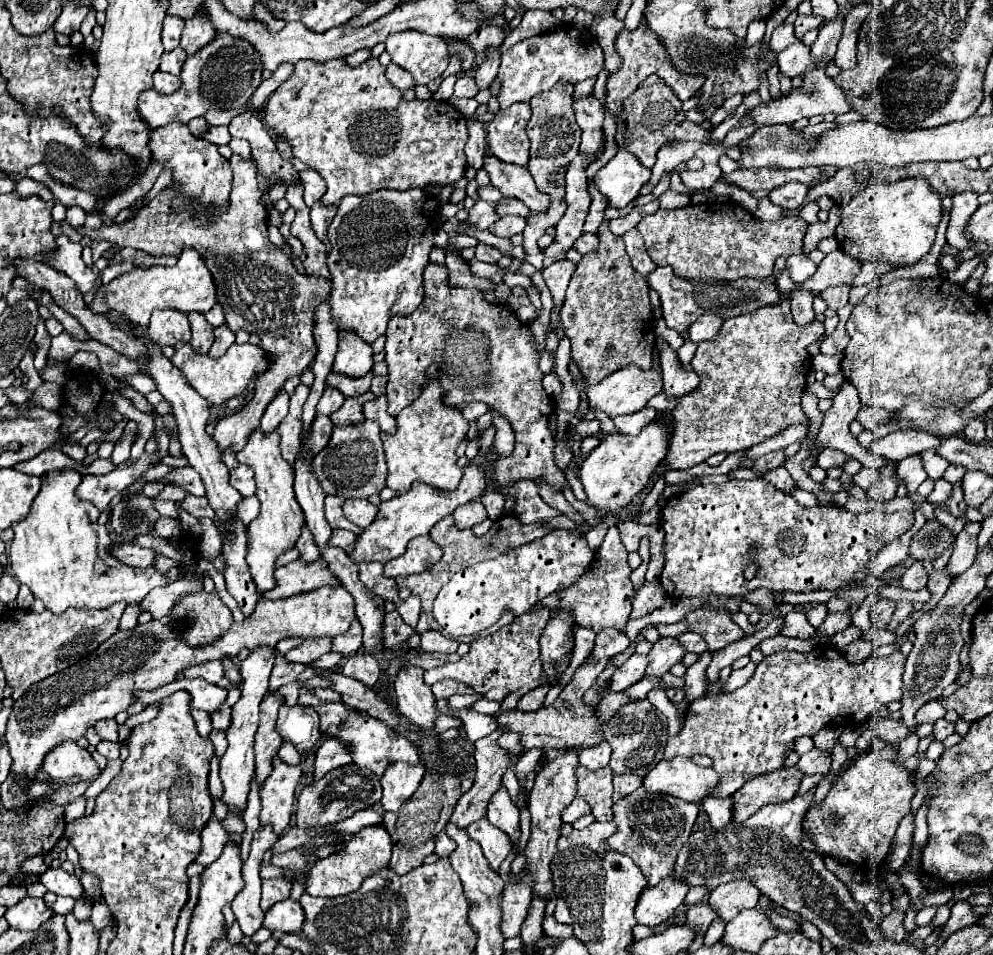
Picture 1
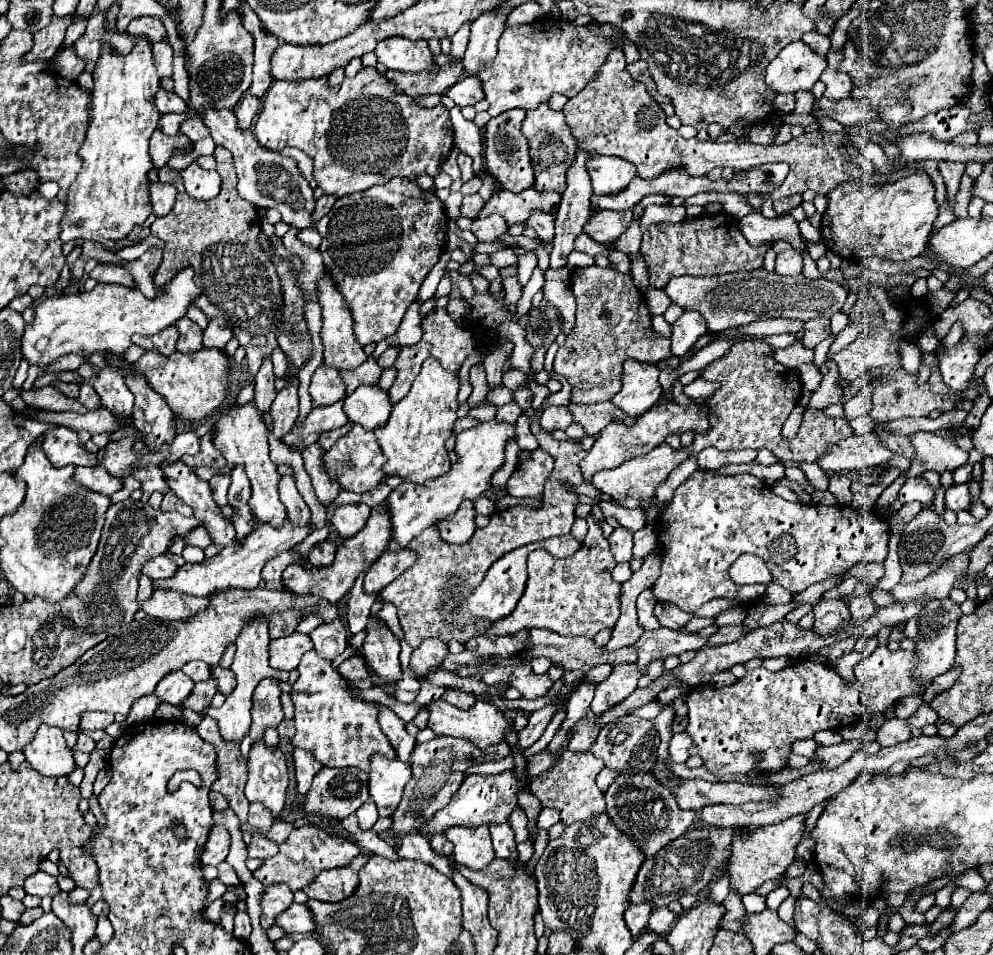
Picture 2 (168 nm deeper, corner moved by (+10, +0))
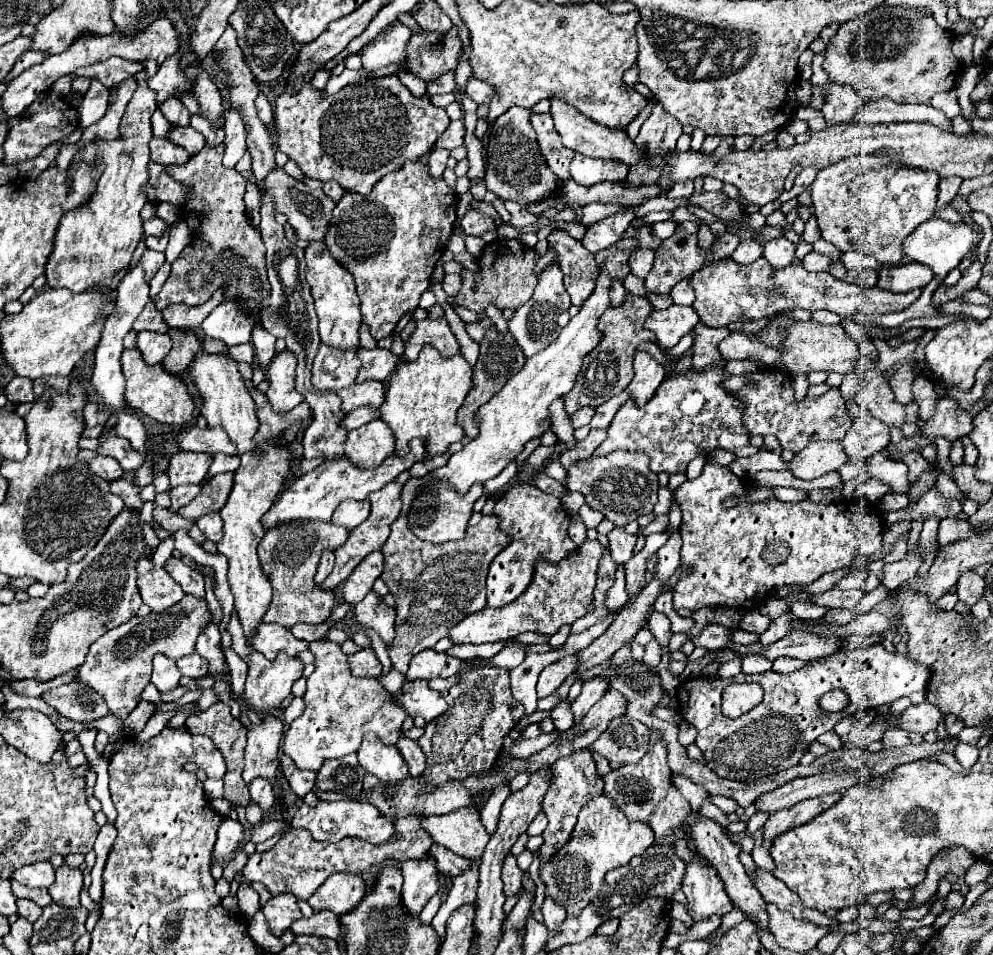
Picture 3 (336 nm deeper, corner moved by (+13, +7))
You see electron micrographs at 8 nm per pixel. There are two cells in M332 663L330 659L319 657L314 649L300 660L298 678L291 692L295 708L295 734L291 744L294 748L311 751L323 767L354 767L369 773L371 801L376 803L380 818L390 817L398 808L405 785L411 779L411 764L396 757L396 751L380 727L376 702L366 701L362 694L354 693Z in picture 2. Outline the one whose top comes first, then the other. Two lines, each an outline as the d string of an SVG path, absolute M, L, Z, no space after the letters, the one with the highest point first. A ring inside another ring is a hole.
M314 649L300 660L298 678L291 692L295 708L295 734L291 744L294 748L311 751L323 767L354 767L369 773L372 754L380 753L393 760L397 758L396 751L380 727L376 702L366 701L362 694L354 693L332 663L330 659L319 657Z
M380 753L370 756L368 789L380 818L393 815L411 775L411 764L399 761L398 758L387 759Z

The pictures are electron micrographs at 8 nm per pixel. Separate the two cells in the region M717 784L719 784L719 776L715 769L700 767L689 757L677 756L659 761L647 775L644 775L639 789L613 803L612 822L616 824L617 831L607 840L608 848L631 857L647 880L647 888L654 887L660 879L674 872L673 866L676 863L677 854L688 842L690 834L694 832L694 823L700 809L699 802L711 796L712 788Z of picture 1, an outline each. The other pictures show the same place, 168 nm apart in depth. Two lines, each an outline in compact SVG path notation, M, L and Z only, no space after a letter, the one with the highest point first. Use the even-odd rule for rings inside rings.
M672 757L659 761L642 778L642 788L650 793L677 797L681 801L699 804L711 796L712 788L719 784L719 776L712 767L704 768L689 757Z
M639 787L613 803L612 822L616 824L617 831L607 840L607 846L611 851L631 857L647 880L647 888L652 888L660 879L674 872L677 854L694 832L699 809L699 804L681 801L674 796L650 793Z

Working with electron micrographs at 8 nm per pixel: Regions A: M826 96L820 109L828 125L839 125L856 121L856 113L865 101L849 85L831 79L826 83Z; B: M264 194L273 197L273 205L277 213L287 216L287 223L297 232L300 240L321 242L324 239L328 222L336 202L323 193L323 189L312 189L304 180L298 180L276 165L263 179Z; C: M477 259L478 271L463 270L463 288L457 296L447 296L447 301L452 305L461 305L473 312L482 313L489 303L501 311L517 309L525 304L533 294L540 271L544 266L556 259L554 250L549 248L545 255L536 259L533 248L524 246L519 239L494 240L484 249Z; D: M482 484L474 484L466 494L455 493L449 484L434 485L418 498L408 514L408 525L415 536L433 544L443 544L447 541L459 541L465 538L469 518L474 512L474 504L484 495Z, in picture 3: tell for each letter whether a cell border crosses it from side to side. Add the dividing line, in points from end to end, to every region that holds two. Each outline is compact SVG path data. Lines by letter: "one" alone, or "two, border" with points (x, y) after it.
A: one
B: one
C: one
D: one

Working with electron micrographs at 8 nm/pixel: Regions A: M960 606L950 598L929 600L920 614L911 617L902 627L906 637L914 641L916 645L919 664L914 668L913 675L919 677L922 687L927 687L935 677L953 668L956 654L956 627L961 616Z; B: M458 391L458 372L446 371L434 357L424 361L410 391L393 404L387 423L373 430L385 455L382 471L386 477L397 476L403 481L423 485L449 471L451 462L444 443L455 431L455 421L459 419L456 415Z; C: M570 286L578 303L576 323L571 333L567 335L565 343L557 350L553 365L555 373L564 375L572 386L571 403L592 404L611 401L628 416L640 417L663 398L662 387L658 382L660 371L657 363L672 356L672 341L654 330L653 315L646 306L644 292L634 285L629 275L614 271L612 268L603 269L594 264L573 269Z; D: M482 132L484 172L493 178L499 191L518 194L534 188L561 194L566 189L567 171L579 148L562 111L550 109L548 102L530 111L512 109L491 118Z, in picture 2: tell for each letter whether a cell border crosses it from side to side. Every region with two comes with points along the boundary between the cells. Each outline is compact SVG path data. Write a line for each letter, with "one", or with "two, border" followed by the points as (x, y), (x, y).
A: one
B: one
C: two, border (656, 364), (629, 357), (622, 364), (621, 388), (611, 400)
D: two, border (527, 111), (521, 123), (521, 131), (528, 143), (528, 153), (534, 174), (533, 187)

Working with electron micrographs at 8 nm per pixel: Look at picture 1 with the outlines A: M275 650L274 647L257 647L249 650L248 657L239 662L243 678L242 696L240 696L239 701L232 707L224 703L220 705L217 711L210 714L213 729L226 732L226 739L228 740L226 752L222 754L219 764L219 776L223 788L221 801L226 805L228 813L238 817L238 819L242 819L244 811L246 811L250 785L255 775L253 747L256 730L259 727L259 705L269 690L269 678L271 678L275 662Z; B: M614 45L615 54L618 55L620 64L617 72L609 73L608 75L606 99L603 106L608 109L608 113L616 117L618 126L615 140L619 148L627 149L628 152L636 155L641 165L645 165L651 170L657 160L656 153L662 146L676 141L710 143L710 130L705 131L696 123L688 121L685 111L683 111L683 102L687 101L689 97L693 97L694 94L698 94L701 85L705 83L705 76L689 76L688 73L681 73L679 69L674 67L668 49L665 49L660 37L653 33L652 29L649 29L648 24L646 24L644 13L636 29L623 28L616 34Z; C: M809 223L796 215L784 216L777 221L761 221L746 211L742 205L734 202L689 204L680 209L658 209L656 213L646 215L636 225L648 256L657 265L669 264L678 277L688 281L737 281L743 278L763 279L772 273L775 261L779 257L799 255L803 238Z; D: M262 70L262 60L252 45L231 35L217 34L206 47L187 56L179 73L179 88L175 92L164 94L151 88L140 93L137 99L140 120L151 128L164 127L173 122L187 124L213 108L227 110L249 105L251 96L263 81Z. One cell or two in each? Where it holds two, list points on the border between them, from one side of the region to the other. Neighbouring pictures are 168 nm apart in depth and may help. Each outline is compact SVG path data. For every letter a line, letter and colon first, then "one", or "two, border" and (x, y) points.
A: two, border (231, 707), (231, 721), (224, 731)
B: two, border (683, 101), (655, 73), (652, 73), (622, 102), (622, 112), (618, 119)
C: one
D: one

